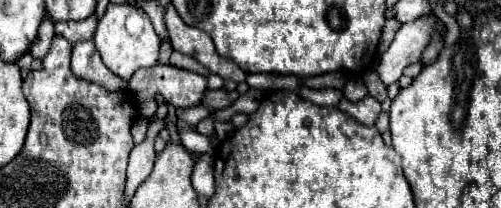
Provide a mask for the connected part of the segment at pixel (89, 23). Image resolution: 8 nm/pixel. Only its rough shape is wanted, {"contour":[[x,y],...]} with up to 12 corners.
{"contour":[[94,16],[80,22],[68,20],[54,26],[56,36],[70,44],[94,36],[98,20]]}

